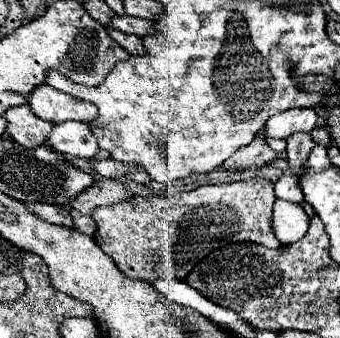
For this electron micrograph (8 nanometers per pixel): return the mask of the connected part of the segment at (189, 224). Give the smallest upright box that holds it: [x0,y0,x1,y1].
[93,178,279,284]

